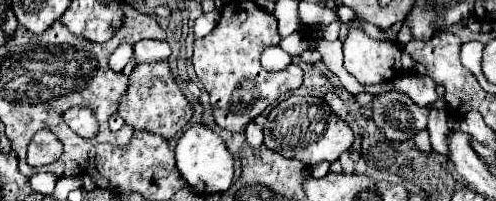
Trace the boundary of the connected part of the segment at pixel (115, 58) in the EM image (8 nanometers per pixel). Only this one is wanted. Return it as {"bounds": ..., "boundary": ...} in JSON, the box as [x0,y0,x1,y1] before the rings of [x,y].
{"bounds":[110,45,132,73],"boundary":[[[120,45],[120,47],[110,55],[110,67],[112,67],[116,73],[120,73],[120,71],[126,67],[126,63],[130,61],[130,57],[132,57],[132,45]]]}

